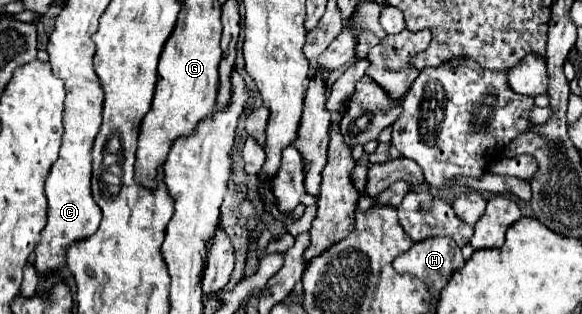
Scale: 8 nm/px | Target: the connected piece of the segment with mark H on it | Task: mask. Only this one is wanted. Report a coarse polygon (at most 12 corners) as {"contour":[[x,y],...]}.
{"contour":[[450,237],[418,241],[394,261],[414,275],[442,291],[464,267]]}

